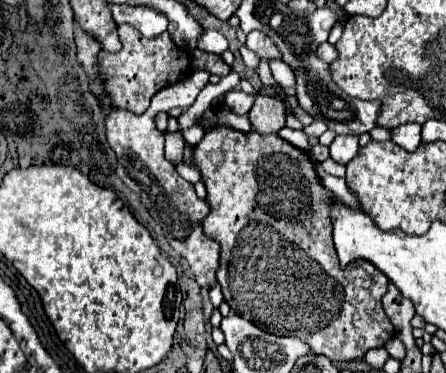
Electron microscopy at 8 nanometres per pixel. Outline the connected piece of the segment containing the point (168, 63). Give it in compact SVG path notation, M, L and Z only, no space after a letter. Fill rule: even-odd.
M120 24L118 36L122 42L122 50L118 54L102 52L96 60L102 88L106 90L106 96L116 108L126 108L134 114L142 114L146 112L146 108L150 106L150 98L158 90L175 84L190 72L190 52L176 46L168 34L148 40L130 24Z

